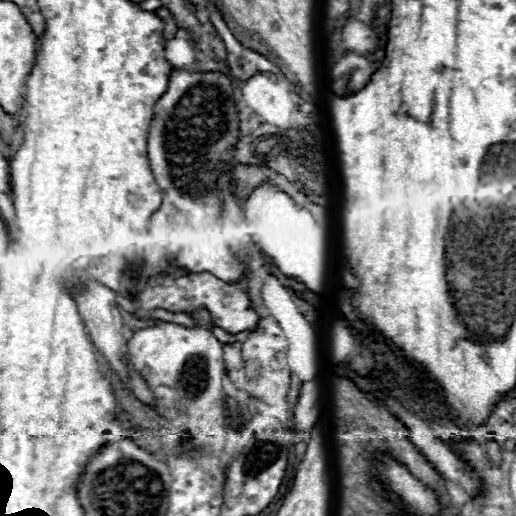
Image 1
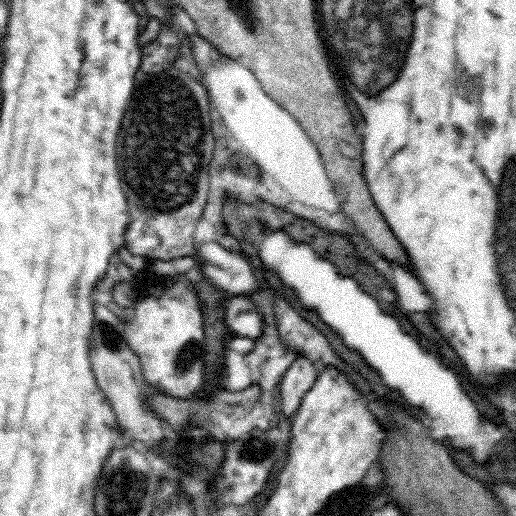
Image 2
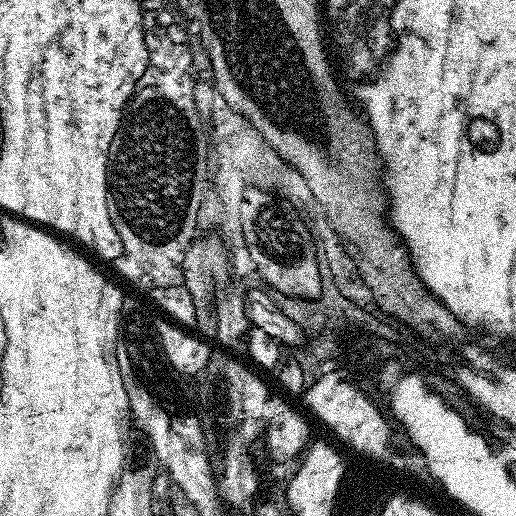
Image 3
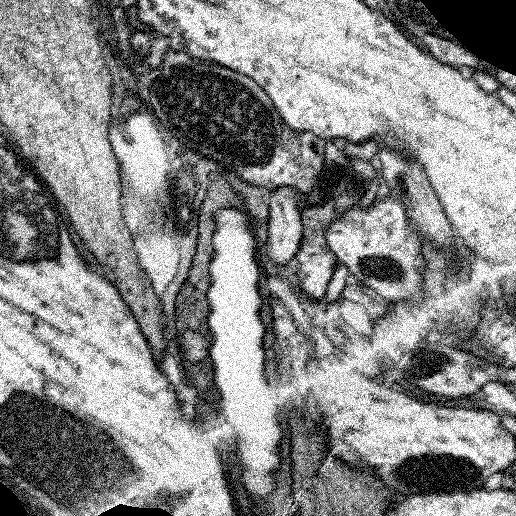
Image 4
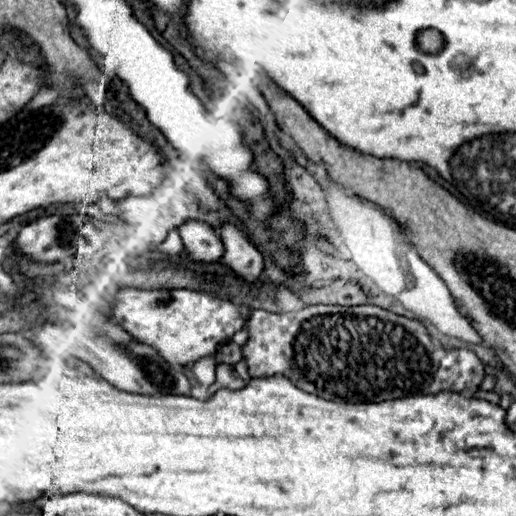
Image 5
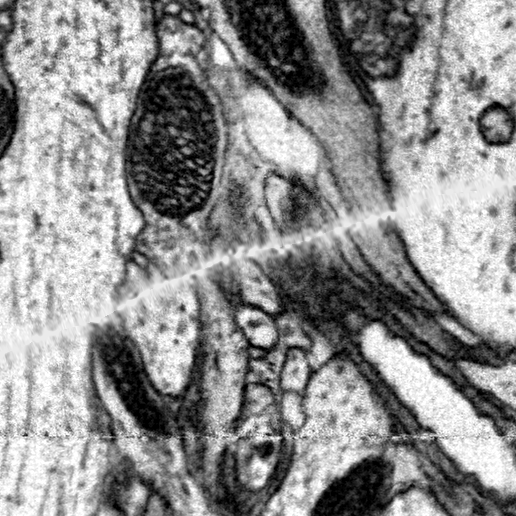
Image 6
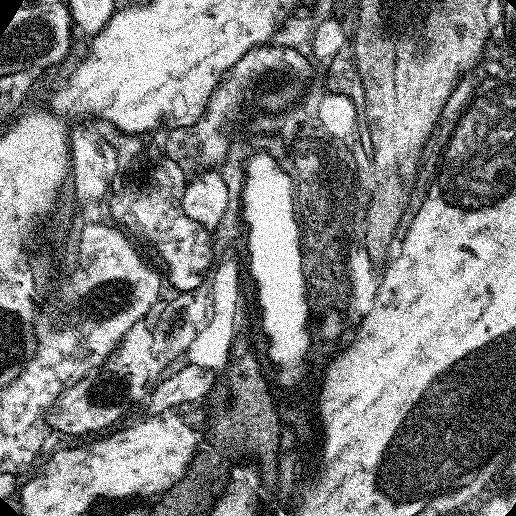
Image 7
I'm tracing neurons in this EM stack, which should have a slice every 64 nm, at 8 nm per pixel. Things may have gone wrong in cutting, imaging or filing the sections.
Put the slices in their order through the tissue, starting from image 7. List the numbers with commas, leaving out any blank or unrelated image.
7, 1, 4, 2, 5, 6, 3

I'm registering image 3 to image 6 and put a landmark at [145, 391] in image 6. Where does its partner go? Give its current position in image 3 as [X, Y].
[162, 374]

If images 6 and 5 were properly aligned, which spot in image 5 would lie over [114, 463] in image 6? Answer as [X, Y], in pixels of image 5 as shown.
[34, 372]

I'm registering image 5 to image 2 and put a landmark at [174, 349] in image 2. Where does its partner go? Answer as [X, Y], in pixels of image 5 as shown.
[161, 316]

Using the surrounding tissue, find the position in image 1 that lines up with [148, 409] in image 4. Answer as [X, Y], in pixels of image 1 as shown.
[401, 267]

